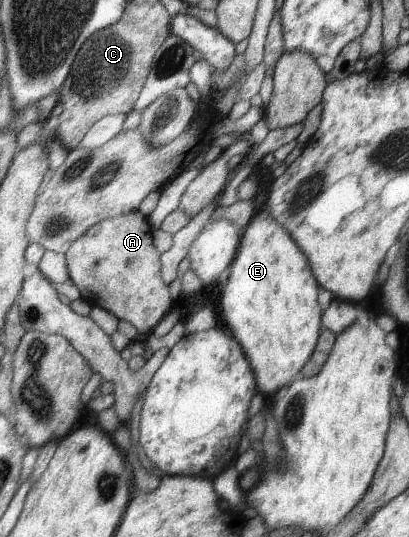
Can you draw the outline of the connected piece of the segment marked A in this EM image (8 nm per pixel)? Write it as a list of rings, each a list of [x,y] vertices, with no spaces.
[[[140,209],[137,211],[130,211],[128,214],[106,219],[104,222],[98,223],[96,226],[92,227],[88,233],[82,235],[82,238],[79,238],[73,244],[73,247],[66,254],[68,257],[68,264],[72,280],[81,291],[83,296],[82,299],[91,303],[91,305],[94,307],[100,307],[104,310],[108,310],[108,312],[111,312],[120,320],[126,320],[126,322],[130,323],[130,325],[133,325],[136,328],[138,334],[152,333],[153,328],[157,326],[157,324],[161,322],[163,318],[165,318],[166,313],[169,313],[171,307],[175,304],[169,295],[169,287],[166,286],[161,279],[161,262],[159,261],[161,254],[153,245],[153,231],[154,230],[150,226],[149,220],[141,213]]]

